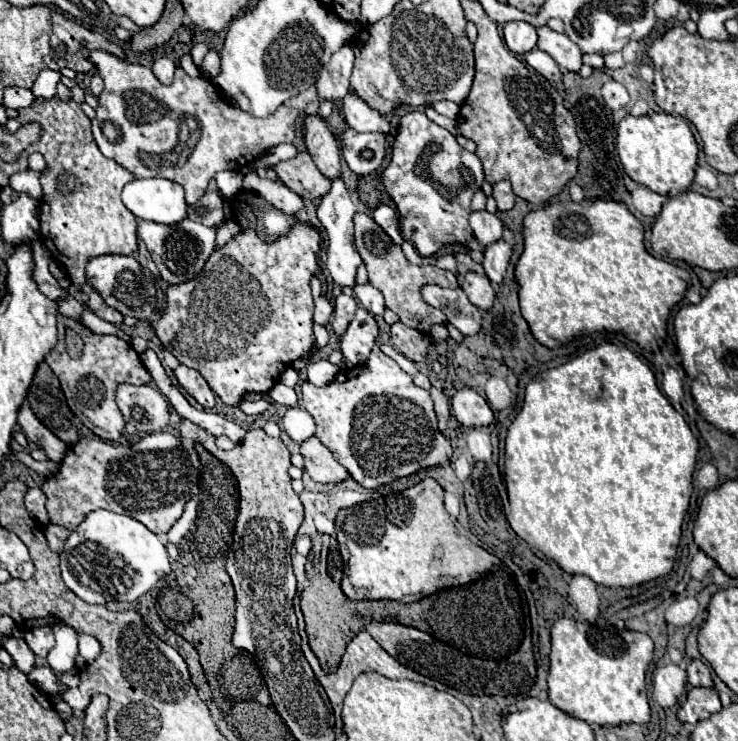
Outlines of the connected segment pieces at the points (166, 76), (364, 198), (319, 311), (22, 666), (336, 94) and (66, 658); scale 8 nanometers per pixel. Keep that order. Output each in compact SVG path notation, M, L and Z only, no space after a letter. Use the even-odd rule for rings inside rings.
M157 58L157 60L153 62L151 70L153 70L153 74L157 76L157 80L159 80L161 84L167 86L167 84L173 82L173 72L175 72L173 60L169 60L169 58Z
M377 172L373 174L367 174L367 176L361 176L359 178L359 184L357 184L357 192L359 192L359 198L361 202L373 210L381 204L389 204L393 206L393 200L389 198L389 194L385 192L383 184L381 184L381 176Z
M317 276L311 278L311 292L313 292L313 300L315 300L315 308L313 308L313 322L315 324L327 324L331 318L331 304L329 300L321 294L321 282Z
M9 636L9 638L5 638L3 648L13 656L15 664L17 664L17 668L19 668L21 672L27 674L27 672L35 666L35 656L33 656L33 652L29 650L29 646L27 646L27 642L25 642L23 638L13 638L13 636Z
M343 46L337 50L329 64L325 64L317 84L315 84L315 98L305 106L303 116L315 116L323 100L341 100L349 92L349 76L353 70L353 50L351 46Z
M55 624L53 632L57 644L47 654L45 660L53 672L57 674L69 672L69 668L75 666L75 658L77 658L77 632L65 624Z

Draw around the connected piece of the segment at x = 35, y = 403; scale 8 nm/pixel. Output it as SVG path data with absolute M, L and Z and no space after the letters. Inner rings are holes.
M45 362L37 366L33 382L27 390L27 402L33 414L41 420L41 424L45 424L45 428L49 428L65 444L75 444L79 440L59 380Z

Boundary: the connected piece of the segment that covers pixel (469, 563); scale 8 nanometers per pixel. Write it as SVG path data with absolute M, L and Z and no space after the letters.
M425 478L423 482L381 496L377 500L367 500L357 506L345 508L337 514L337 526L345 532L349 548L349 564L341 580L341 590L351 600L395 600L410 604L419 598L425 598L443 588L467 584L477 576L499 566L499 558L473 544L467 536L459 534L451 516L443 506L443 488L433 480Z

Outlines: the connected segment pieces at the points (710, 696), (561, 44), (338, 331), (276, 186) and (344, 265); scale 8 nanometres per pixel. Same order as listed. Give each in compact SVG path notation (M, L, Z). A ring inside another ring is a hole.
M691 688L685 704L681 704L681 708L677 710L677 718L681 722L697 724L699 720L709 718L719 710L721 710L721 702L715 688Z
M541 26L537 30L539 42L537 48L547 52L563 72L579 72L581 68L581 50L569 40L569 36L549 30L547 26Z
M339 294L335 298L335 312L333 312L333 332L337 338L341 338L349 326L349 322L353 320L357 310L357 302L353 296L347 294Z
M249 172L245 176L245 180L243 180L243 188L261 194L269 204L273 204L275 208L279 208L285 214L291 214L293 216L297 210L303 208L301 196L297 196L291 188L287 188L279 180L259 178L255 172Z
M337 178L331 184L331 190L325 196L321 196L321 200L317 204L317 218L323 224L325 234L327 234L327 242L329 242L325 264L327 264L327 270L331 272L333 280L339 286L355 286L355 272L357 272L357 266L361 264L361 256L353 244L353 214L355 212L357 212L357 208L351 202L341 178Z

